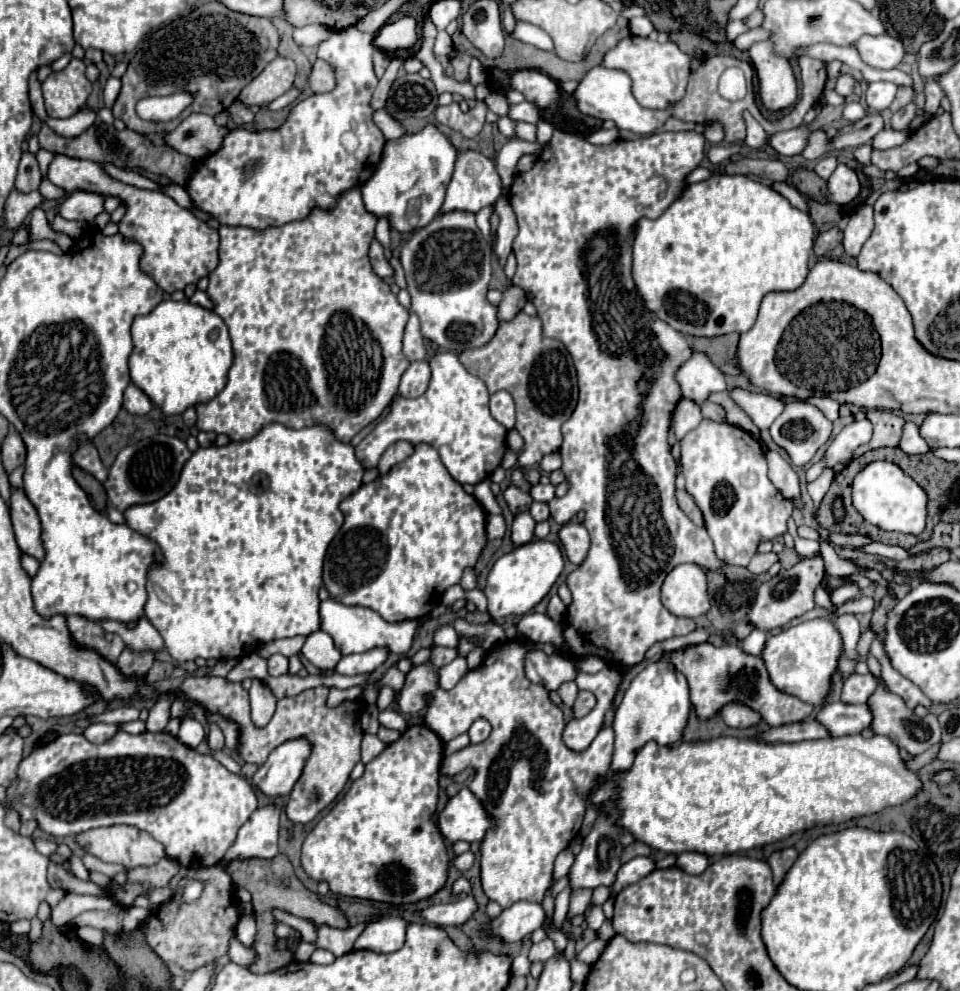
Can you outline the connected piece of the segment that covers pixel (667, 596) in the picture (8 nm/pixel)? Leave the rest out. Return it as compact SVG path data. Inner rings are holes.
M678 565L662 585L662 603L676 617L702 617L710 611L708 577L698 565Z

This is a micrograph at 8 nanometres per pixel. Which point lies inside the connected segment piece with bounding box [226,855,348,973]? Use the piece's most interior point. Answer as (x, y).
(272, 882)

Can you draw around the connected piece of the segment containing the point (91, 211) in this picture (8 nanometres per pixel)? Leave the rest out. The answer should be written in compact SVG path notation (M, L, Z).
M74 191L60 205L60 215L74 221L94 221L104 211L104 195L92 191Z

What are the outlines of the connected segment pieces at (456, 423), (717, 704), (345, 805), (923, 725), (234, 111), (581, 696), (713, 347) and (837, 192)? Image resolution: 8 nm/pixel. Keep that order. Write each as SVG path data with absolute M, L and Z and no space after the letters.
M454 353L434 355L430 369L432 379L428 391L416 399L396 397L390 415L382 423L378 423L364 441L356 445L358 459L366 469L370 469L376 467L388 445L400 439L406 439L412 445L418 445L422 441L432 445L440 453L442 463L458 483L476 485L478 481L488 479L488 475L492 475L492 471L500 465L506 451L506 427L490 415L488 389L484 381L468 373Z
M696 643L686 645L684 649L670 651L662 655L662 661L674 665L686 679L690 687L690 703L698 715L698 719L708 721L714 715L722 711L728 703L740 703L748 705L752 711L760 713L762 719L770 727L782 727L800 723L812 713L812 705L800 701L794 695L786 695L780 689L776 689L770 681L768 669L764 659L758 655L748 655L738 645L712 645L712 643Z
M424 725L408 727L396 743L366 765L364 775L350 785L346 795L308 833L302 847L304 871L316 881L326 881L332 893L344 897L406 905L434 895L446 883L450 865L444 839L432 821L438 803L440 763L440 737Z
M880 685L876 689L876 693L868 699L868 703L870 703L870 709L874 713L874 723L872 723L874 733L888 735L896 745L904 747L910 755L920 755L926 749L930 749L932 745L940 743L940 731L942 729L940 729L938 717L934 713L928 713L926 717L916 717L916 715L908 713L908 707L904 705L904 701L898 695L886 693Z
M236 101L230 109L228 109L228 113L230 113L230 119L240 127L240 125L248 125L252 119L254 119L254 113L252 111L248 111L248 107L244 105L244 103L240 103L240 101Z
M578 691L578 699L574 703L574 717L588 715L596 705L596 697L590 691Z
M728 333L720 337L710 337L710 339L694 339L692 347L698 351L704 351L718 369L722 369L724 375L740 375L742 369L736 359L738 351L738 333Z
M838 165L828 179L828 191L830 191L830 201L838 205L852 203L860 195L860 183L856 171L850 169L848 165Z

